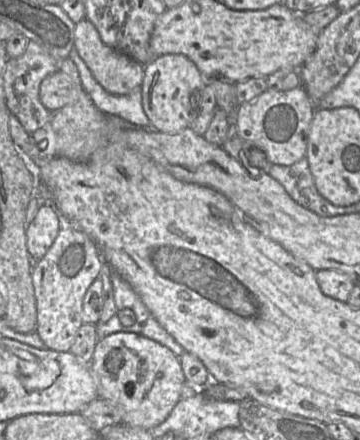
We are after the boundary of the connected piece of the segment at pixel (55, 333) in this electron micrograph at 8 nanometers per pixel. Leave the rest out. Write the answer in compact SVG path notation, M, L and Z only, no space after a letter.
M77 228L61 229L48 249L47 253L32 267L32 283L34 287L37 323L35 332L39 335L47 349L57 352L68 352L73 345L76 333L83 324L83 299L86 291L100 275L103 260L96 243Z

